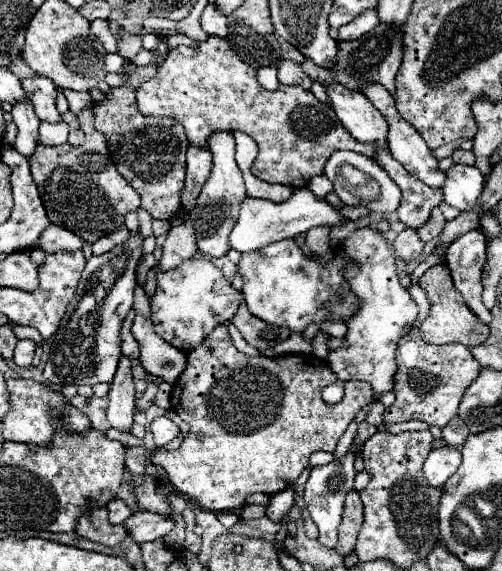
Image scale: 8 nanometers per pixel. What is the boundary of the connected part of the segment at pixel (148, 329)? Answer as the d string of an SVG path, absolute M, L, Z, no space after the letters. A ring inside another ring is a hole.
M136 286L134 294L136 318L132 324L132 334L140 344L140 364L146 374L162 378L168 384L174 384L188 366L184 352L166 344L154 332L154 326L148 318L148 296L142 286Z

